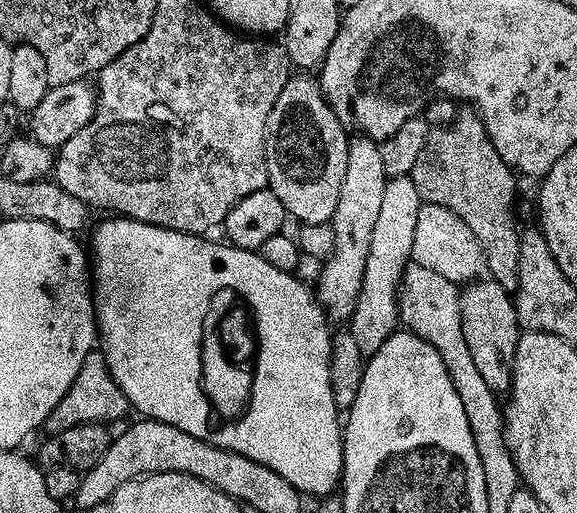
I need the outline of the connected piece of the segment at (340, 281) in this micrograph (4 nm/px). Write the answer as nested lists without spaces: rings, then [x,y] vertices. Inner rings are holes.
[[[358,135],[349,145],[347,178],[343,178],[343,194],[339,194],[339,210],[335,210],[331,227],[335,234],[335,250],[324,261],[321,277],[315,283],[315,295],[330,321],[349,322],[355,314],[364,288],[364,274],[369,267],[375,226],[383,207],[384,191],[389,184],[387,170],[383,170],[381,144]]]

